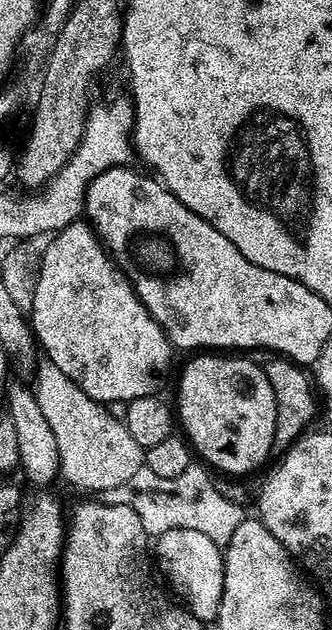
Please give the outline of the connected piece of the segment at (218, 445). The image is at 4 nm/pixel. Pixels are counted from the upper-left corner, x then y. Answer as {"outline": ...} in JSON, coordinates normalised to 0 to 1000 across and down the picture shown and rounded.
{"outline":[[[602,559],[569,567],[578,570],[542,594],[536,670],[554,675],[551,687],[581,716],[599,725],[605,721],[630,741],[654,740],[687,756],[747,756],[819,721],[825,616],[813,616],[813,603],[801,603],[780,573],[672,568],[663,562],[672,560]]]}

